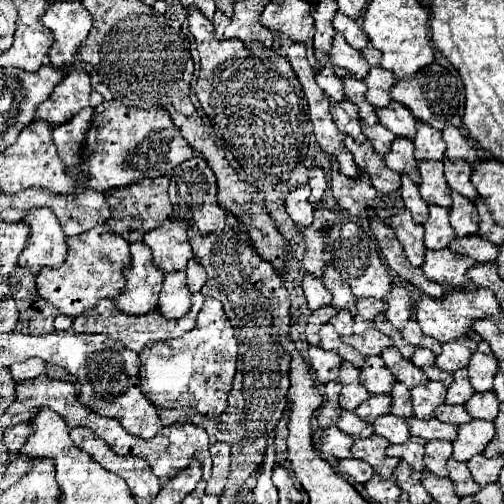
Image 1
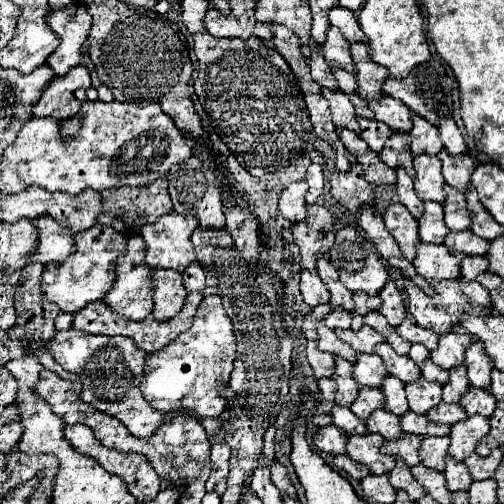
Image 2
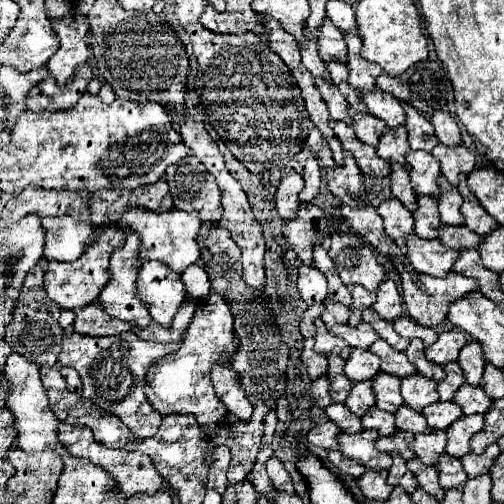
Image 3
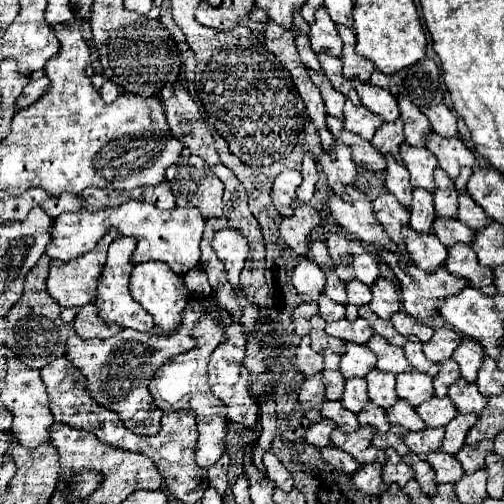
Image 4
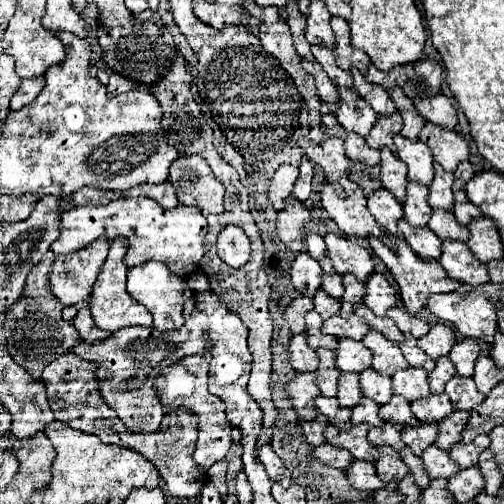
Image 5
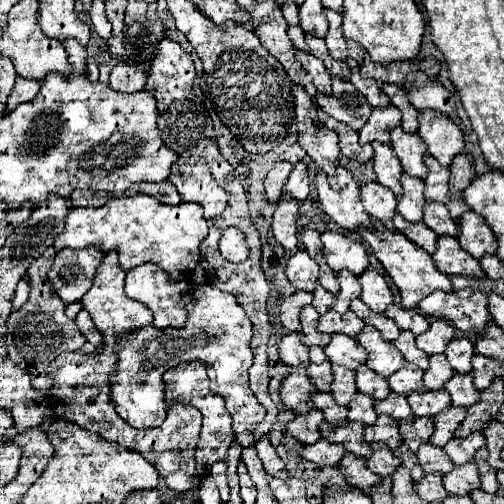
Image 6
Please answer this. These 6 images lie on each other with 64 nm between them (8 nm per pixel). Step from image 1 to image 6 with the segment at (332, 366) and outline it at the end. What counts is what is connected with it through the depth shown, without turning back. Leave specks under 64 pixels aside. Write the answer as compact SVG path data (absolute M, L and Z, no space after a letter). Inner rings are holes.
M286 332L276 342L276 350L284 364L296 368L308 366L308 348L302 344L302 332Z

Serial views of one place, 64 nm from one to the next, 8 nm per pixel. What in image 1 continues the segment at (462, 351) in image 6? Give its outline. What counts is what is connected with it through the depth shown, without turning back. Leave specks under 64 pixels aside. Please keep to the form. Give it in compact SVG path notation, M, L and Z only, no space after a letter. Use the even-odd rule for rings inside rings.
M486 342L478 344L478 350L472 354L472 360L468 364L470 382L476 392L488 392L492 390L492 378L498 372L498 360L488 350Z

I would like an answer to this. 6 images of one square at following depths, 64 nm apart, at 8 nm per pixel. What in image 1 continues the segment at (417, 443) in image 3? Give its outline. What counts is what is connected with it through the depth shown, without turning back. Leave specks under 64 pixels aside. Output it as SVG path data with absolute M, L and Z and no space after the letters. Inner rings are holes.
M428 440L426 442L426 470L436 476L448 476L446 460L452 456L452 444L448 440Z

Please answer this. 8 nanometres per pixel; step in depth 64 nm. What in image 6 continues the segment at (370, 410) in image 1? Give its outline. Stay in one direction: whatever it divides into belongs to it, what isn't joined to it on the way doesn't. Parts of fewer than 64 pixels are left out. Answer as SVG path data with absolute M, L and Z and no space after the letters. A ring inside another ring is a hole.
M332 366L332 396L340 406L348 406L352 396L356 394L356 384L354 384L354 372L344 368L344 366Z

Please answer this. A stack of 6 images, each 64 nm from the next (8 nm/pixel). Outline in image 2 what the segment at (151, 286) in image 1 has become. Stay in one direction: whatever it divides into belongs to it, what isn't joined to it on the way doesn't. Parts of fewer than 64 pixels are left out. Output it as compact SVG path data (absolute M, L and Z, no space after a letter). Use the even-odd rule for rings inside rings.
M142 236L128 238L126 254L116 260L116 284L104 302L112 312L128 316L130 320L144 320L152 312L152 284L150 268L144 262Z

